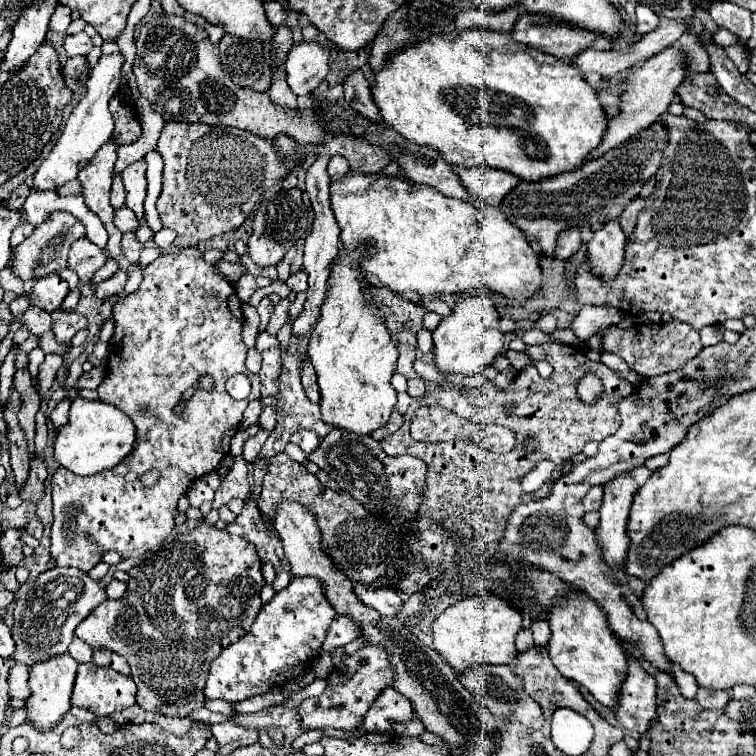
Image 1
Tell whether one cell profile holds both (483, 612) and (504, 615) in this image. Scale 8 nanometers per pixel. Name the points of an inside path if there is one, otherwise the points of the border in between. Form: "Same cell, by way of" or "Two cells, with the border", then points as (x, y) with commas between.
Same cell, by way of (494, 617)

